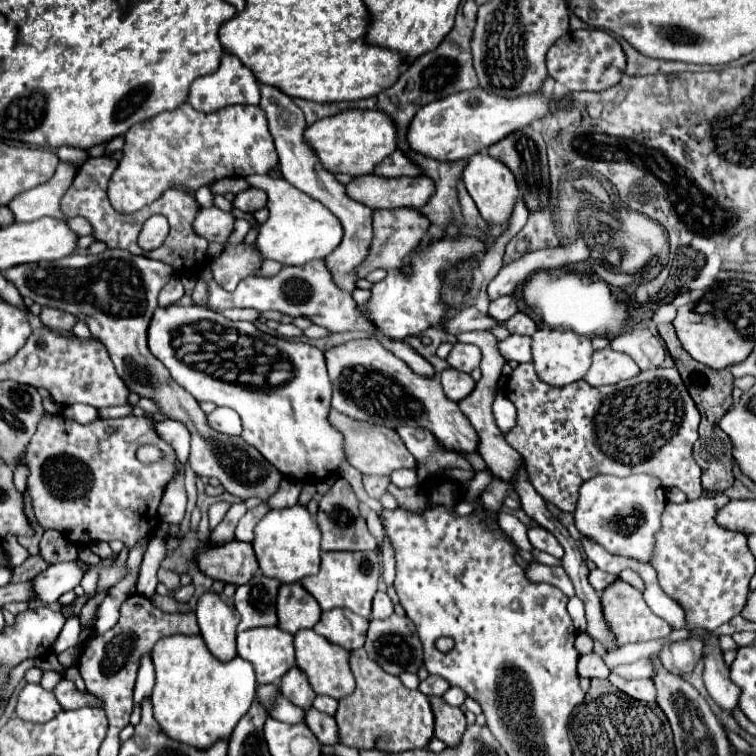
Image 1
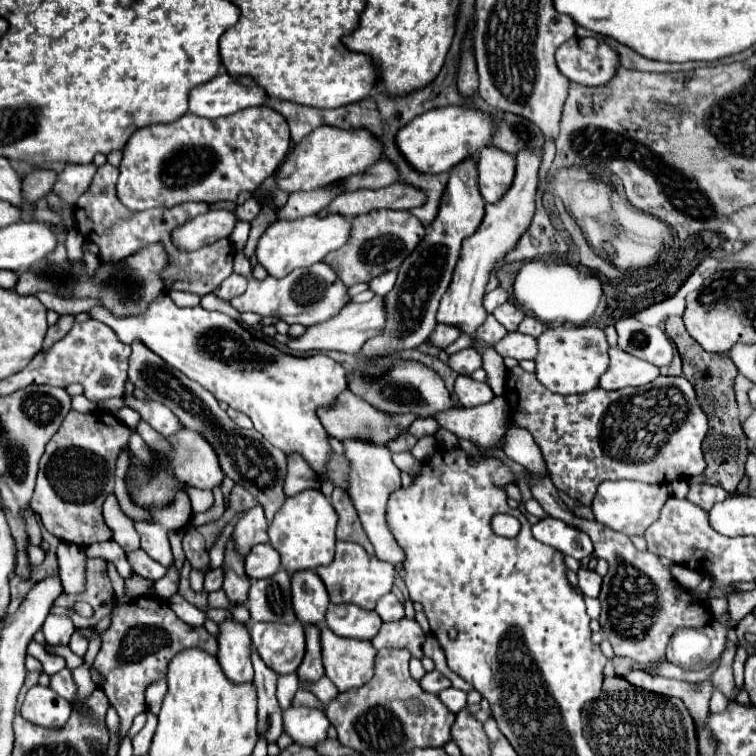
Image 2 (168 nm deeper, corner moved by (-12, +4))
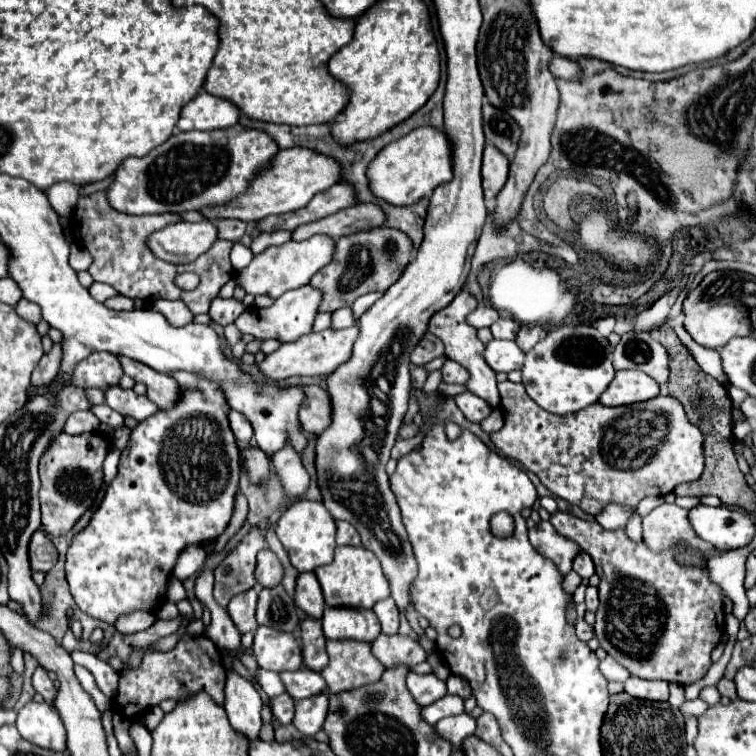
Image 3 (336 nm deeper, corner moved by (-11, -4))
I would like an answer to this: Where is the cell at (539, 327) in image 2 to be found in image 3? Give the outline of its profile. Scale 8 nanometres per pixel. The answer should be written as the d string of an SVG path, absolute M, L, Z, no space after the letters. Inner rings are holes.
M521 325L521 331L517 333L515 341L527 353L541 339L541 331L543 331L543 327L539 327L539 325Z

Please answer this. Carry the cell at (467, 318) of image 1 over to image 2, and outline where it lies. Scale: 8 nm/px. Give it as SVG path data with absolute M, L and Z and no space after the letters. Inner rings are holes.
M438 323L436 329L434 329L434 333L430 335L430 343L436 345L436 347L440 347L440 349L444 349L444 347L448 347L450 343L454 343L460 335L462 335L460 327L456 327L456 325L446 325L446 323Z

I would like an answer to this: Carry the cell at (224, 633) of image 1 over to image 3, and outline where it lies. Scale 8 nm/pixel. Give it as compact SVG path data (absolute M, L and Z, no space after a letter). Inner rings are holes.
M237 673L227 675L225 711L231 727L249 743L259 739L261 731L261 697L255 687Z

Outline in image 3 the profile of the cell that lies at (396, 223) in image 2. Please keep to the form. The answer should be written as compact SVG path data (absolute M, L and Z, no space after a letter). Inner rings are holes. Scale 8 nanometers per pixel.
M375 227L369 231L359 231L355 235L341 237L335 243L335 253L329 265L325 265L315 277L311 277L311 287L323 293L319 313L335 311L341 307L351 307L353 301L365 293L381 291L385 293L403 273L405 265L411 259L413 243L399 229Z

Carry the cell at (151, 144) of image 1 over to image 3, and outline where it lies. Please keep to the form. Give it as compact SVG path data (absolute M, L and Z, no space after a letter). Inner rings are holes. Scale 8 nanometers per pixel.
M233 125L219 131L191 131L171 135L163 145L155 147L145 157L127 157L115 171L115 181L107 187L107 201L113 209L131 215L147 215L147 213L183 213L191 209L225 205L231 197L237 197L247 189L257 169L271 161L277 153L275 141L267 137L267 133L257 133L255 129L245 129L241 125Z

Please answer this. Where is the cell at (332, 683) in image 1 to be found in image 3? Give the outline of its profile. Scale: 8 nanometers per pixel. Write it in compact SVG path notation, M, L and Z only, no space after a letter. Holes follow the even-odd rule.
M355 639L327 641L329 665L321 671L331 693L351 691L379 681L385 667L371 653L371 643Z

